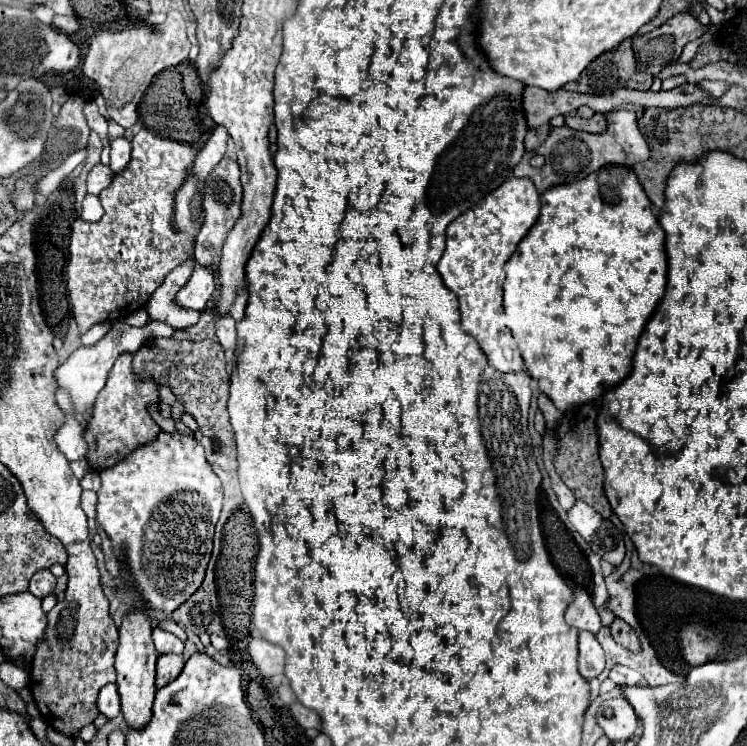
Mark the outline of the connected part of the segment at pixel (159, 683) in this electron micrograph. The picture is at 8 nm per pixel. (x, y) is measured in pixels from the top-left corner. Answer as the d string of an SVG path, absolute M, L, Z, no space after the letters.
M176 654L158 656L158 662L156 662L156 688L162 688L162 686L170 684L170 680L178 678L182 668L184 668L184 658L182 656L176 656Z

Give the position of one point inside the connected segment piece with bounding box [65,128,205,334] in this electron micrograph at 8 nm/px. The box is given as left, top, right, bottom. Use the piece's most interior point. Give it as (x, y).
(114, 264)

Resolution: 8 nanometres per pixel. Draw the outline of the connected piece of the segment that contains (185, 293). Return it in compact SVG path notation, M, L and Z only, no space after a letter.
M196 264L190 280L176 294L178 304L202 312L202 310L206 310L206 304L212 298L214 286L216 284L214 284L214 270L212 270L212 266L200 266L200 264Z

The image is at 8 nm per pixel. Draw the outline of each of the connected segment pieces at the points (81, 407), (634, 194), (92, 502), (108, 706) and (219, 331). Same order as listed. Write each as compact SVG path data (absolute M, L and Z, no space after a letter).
M114 322L110 332L94 346L90 348L78 348L76 352L72 352L68 356L68 360L64 364L60 364L54 372L54 380L56 380L56 388L60 390L66 390L72 398L72 406L74 406L74 420L84 426L86 424L86 414L88 414L88 408L92 408L92 404L96 402L96 396L100 394L100 390L104 388L106 384L106 378L116 362L116 358L122 354L122 352L136 352L142 342L146 342L148 338L158 338L158 336L172 336L174 334L174 328L162 324L162 322L148 322L146 326L140 326L140 328L132 328L128 324L122 324L122 322Z
M608 164L600 168L598 172L588 174L586 178L572 182L572 184L558 184L548 188L540 196L542 208L540 208L540 218L536 224L528 230L524 240L518 244L516 252L510 256L506 262L506 280L504 280L504 316L506 316L506 326L512 330L512 336L518 342L518 348L522 352L522 358L526 362L528 374L538 382L540 390L554 402L554 406L564 412L570 406L592 402L600 398L606 390L622 382L626 374L630 374L632 366L632 356L638 344L640 334L644 332L644 326L648 324L650 316L654 314L656 306L660 304L664 292L666 292L666 276L668 276L668 256L666 256L666 234L658 222L658 216L652 212L652 202L642 190L642 184L638 182L638 176L634 174L632 168L628 166L618 166L618 164Z
M82 492L81 507L89 519L96 516L96 504L98 504L96 492Z
M106 684L98 696L98 710L106 718L116 718L120 714L120 696L116 684Z
M230 316L222 318L216 326L216 336L218 336L218 342L224 350L234 350L236 348L236 342L238 342L238 336L236 336L236 321Z

